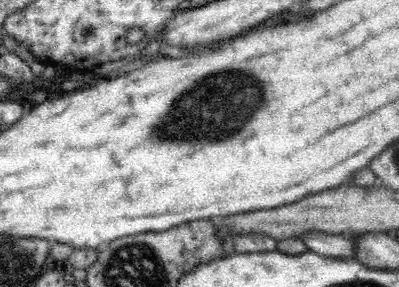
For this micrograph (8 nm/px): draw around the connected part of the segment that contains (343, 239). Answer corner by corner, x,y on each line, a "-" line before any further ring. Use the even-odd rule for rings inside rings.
306,231
299,238
312,252
329,257
354,258
354,241
345,234

